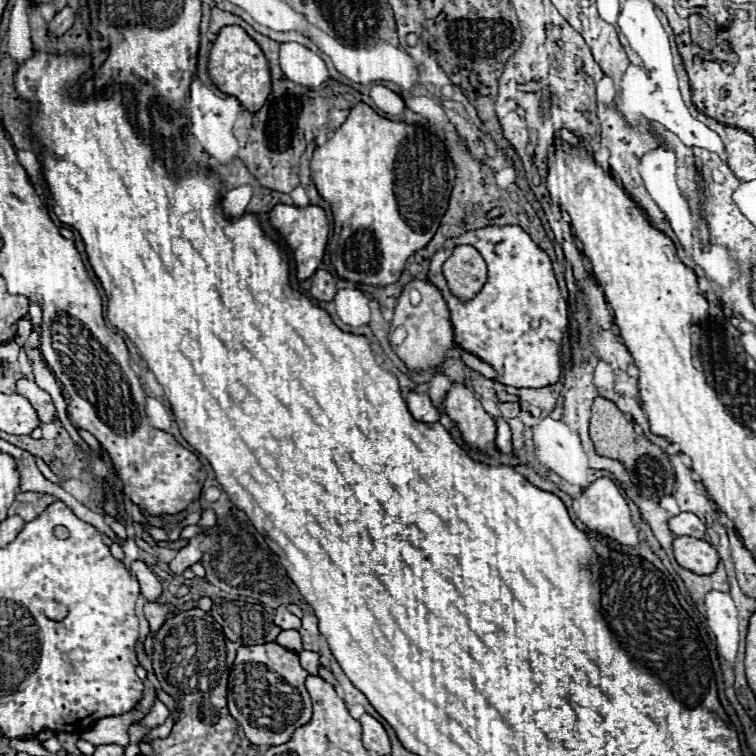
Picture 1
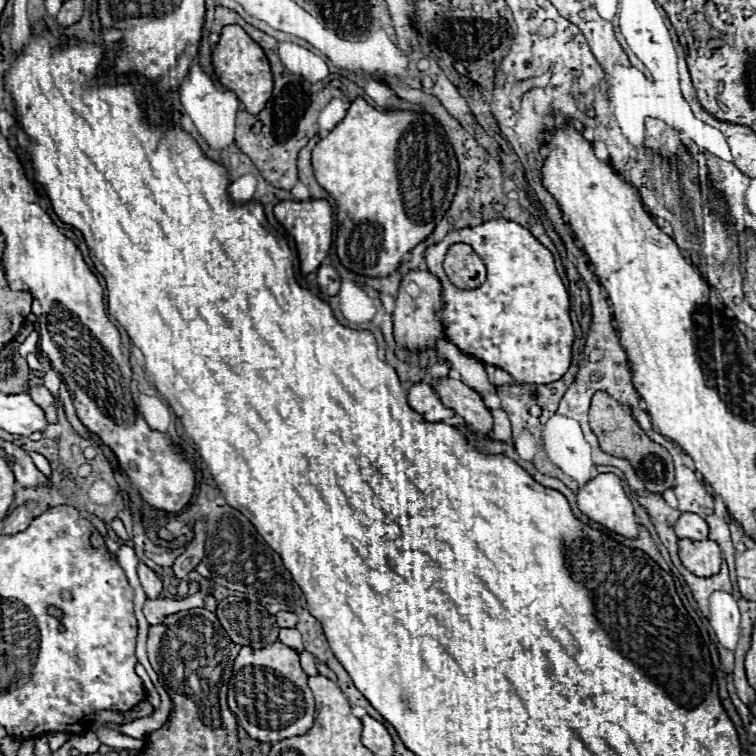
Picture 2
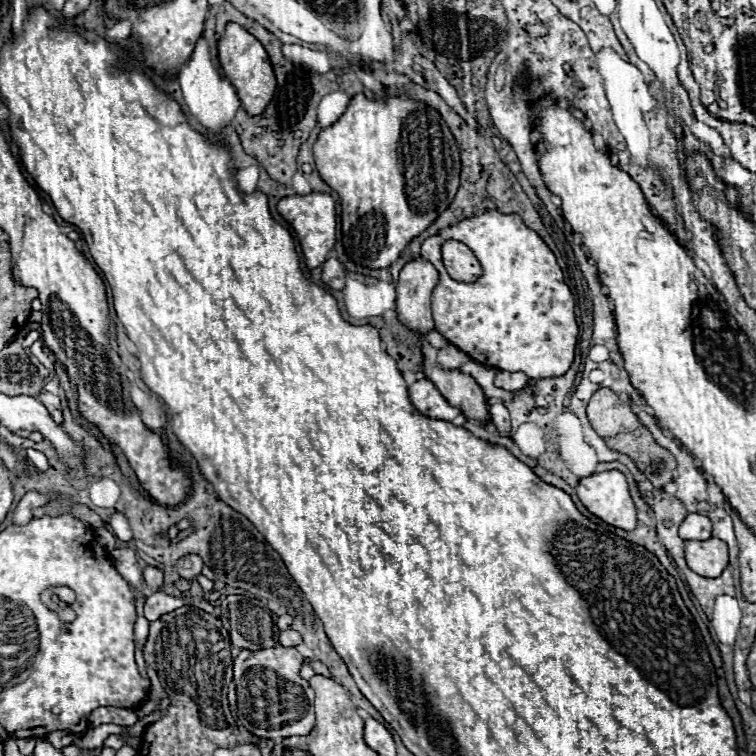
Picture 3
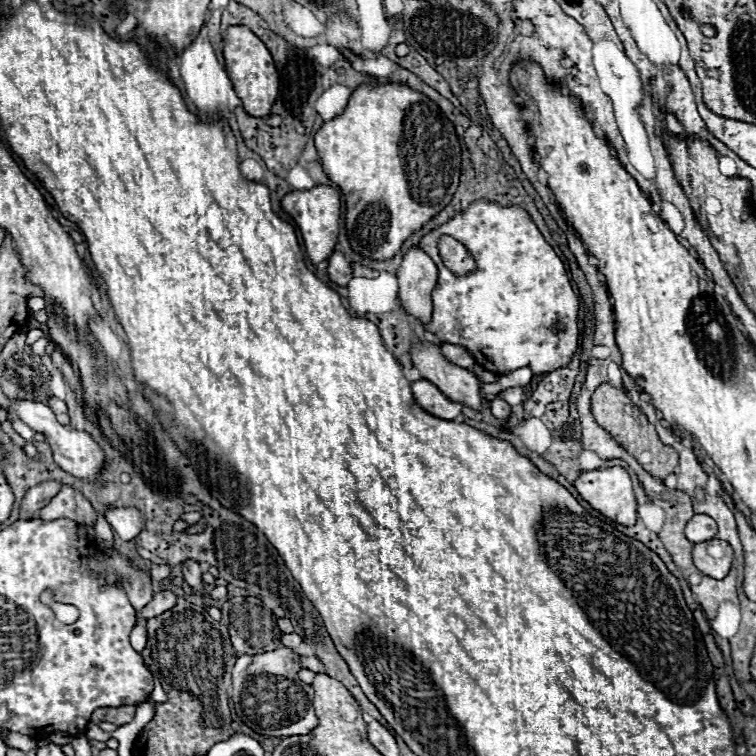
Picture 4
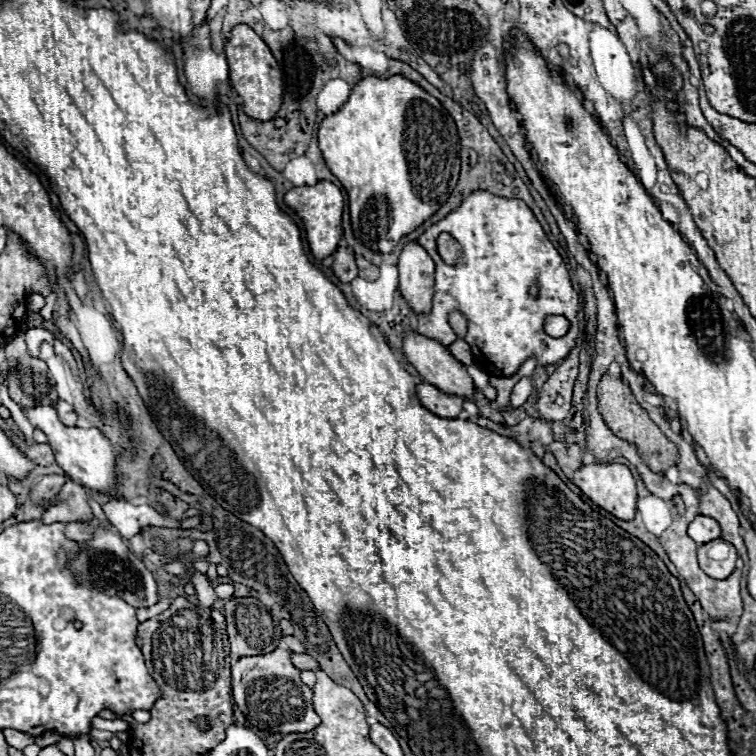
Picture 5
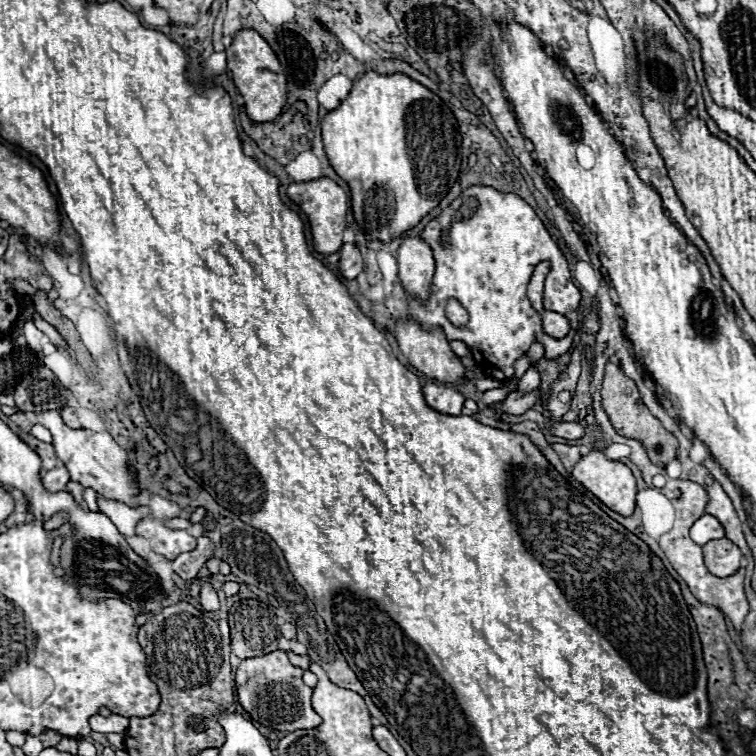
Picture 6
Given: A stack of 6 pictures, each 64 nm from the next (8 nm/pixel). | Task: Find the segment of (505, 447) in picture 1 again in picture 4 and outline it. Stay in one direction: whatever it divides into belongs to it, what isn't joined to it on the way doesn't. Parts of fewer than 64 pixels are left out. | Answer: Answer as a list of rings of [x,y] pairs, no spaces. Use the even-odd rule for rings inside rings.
[[[498,396],[496,402],[490,402],[490,408],[492,408],[492,414],[494,414],[496,418],[506,420],[506,418],[510,416],[510,404],[508,404],[502,396]]]

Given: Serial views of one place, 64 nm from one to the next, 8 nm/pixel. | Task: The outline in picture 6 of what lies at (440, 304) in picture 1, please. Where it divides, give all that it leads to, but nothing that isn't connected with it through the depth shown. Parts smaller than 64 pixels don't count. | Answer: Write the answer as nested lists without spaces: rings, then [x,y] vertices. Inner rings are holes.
[[[404,236],[398,248],[398,276],[406,292],[426,300],[434,274],[432,248],[418,236]]]

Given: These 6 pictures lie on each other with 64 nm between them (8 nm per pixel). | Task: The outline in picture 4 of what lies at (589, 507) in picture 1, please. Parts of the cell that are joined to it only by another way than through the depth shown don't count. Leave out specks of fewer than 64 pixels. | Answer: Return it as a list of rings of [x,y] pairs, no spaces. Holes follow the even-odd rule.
[[[596,468],[578,474],[574,480],[580,496],[598,512],[620,524],[636,522],[636,498],[630,474],[620,468]]]

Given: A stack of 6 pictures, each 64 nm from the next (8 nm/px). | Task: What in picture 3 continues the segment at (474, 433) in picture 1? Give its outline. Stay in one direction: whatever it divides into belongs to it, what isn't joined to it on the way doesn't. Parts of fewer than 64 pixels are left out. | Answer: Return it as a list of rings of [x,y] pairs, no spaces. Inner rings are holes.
[[[422,358],[420,362],[420,370],[442,392],[442,396],[450,400],[450,404],[462,410],[462,414],[486,424],[484,420],[488,420],[490,416],[486,408],[486,396],[472,376],[460,370],[446,370],[438,364],[428,364],[426,358]]]

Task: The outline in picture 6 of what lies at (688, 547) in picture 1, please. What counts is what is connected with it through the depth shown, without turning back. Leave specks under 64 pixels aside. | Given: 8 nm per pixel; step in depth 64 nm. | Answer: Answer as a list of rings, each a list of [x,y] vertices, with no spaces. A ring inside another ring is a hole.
[[[726,538],[710,540],[704,546],[704,560],[706,560],[706,566],[710,572],[714,572],[720,578],[726,578],[726,576],[732,576],[738,572],[742,552],[736,544],[732,544]]]

